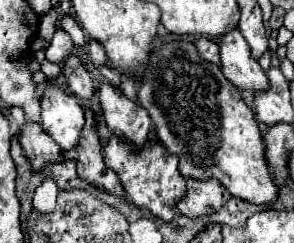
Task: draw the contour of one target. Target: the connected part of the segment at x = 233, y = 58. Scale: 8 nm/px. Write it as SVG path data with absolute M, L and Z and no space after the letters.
M233 28L217 38L217 44L221 50L221 72L231 84L251 92L267 88L267 76L259 62L251 56L251 50L239 28Z

